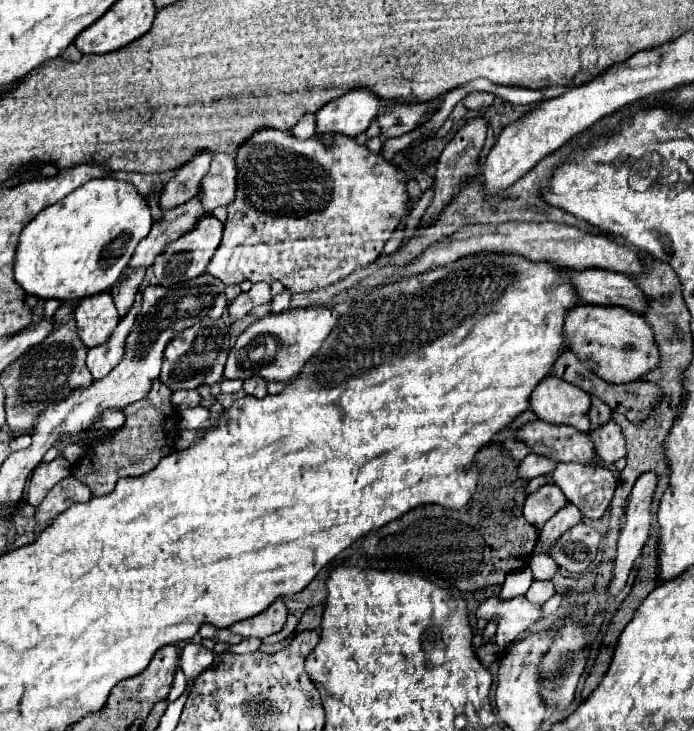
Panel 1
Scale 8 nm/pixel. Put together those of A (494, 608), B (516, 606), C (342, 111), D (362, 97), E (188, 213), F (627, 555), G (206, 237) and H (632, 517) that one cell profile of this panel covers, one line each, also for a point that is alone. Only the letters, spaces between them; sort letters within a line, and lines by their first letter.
A B
C D
E
F H
G

